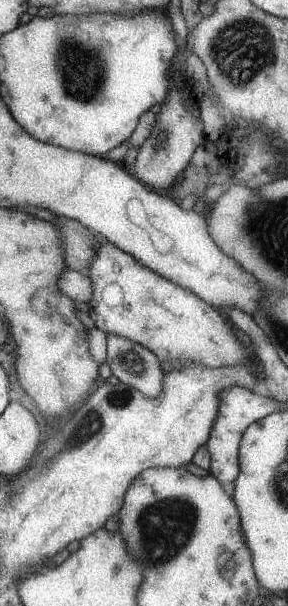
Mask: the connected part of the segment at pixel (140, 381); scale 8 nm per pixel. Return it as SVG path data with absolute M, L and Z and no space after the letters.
M104 334L106 340L105 364L117 381L145 392L145 396L157 396L161 370L158 358L148 348L135 344L123 336Z

